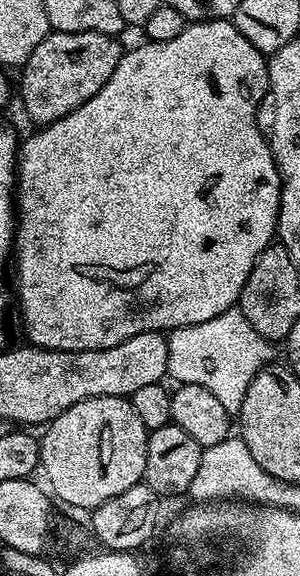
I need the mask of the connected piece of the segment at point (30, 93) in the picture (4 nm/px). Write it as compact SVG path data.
M61 30L49 32L41 43L31 52L29 58L22 65L18 74L18 102L24 105L24 110L36 121L37 127L49 126L54 120L62 120L74 108L86 104L94 92L114 76L114 68L118 68L122 47L121 39L102 32L62 32Z

